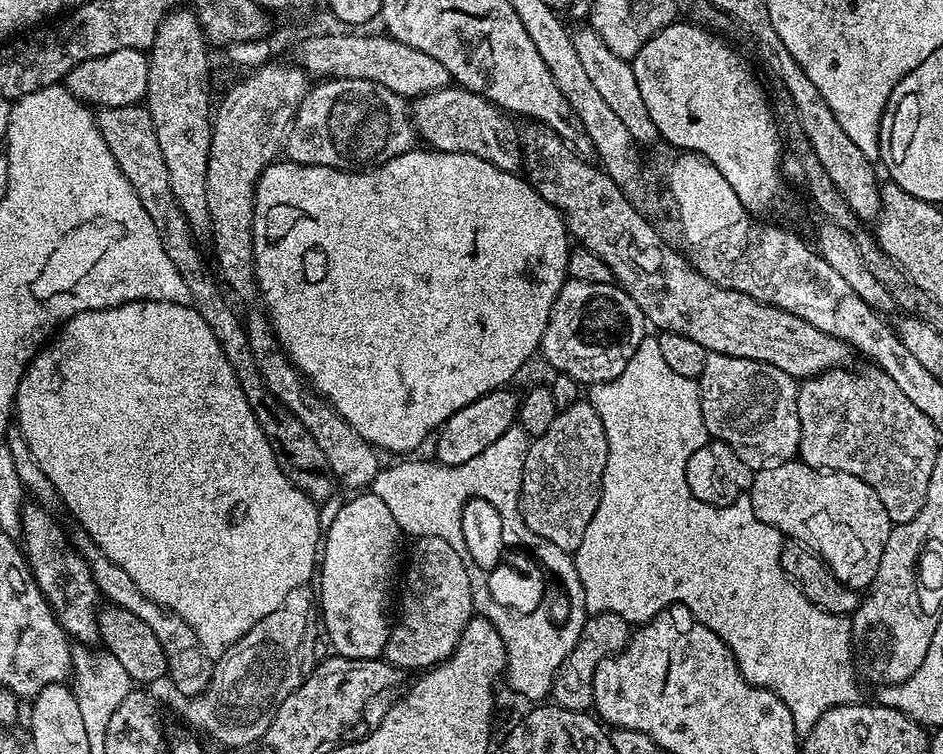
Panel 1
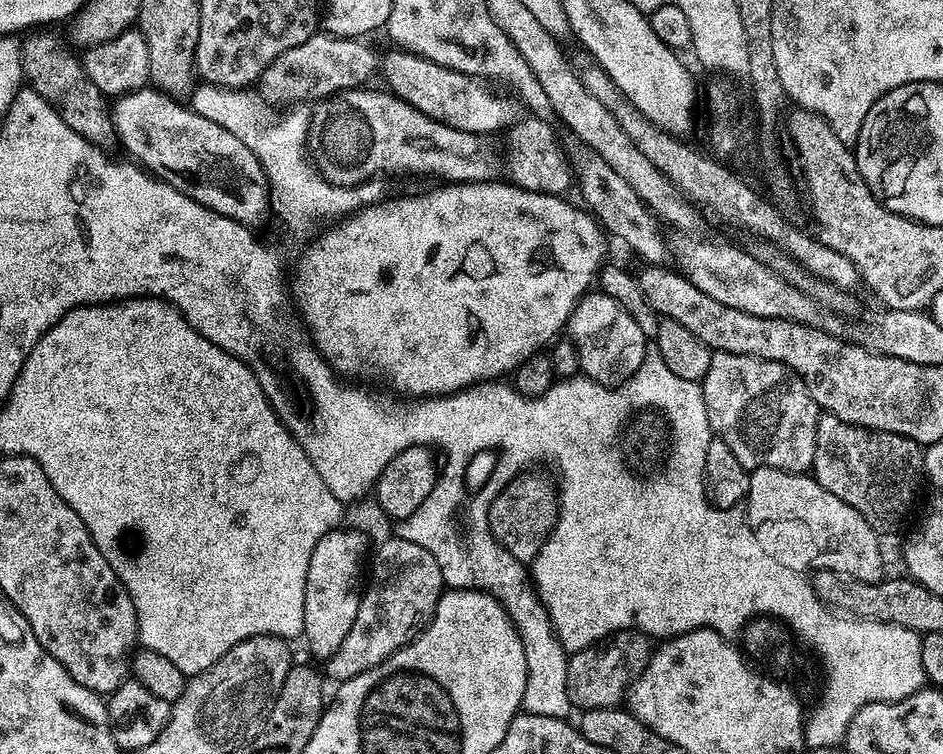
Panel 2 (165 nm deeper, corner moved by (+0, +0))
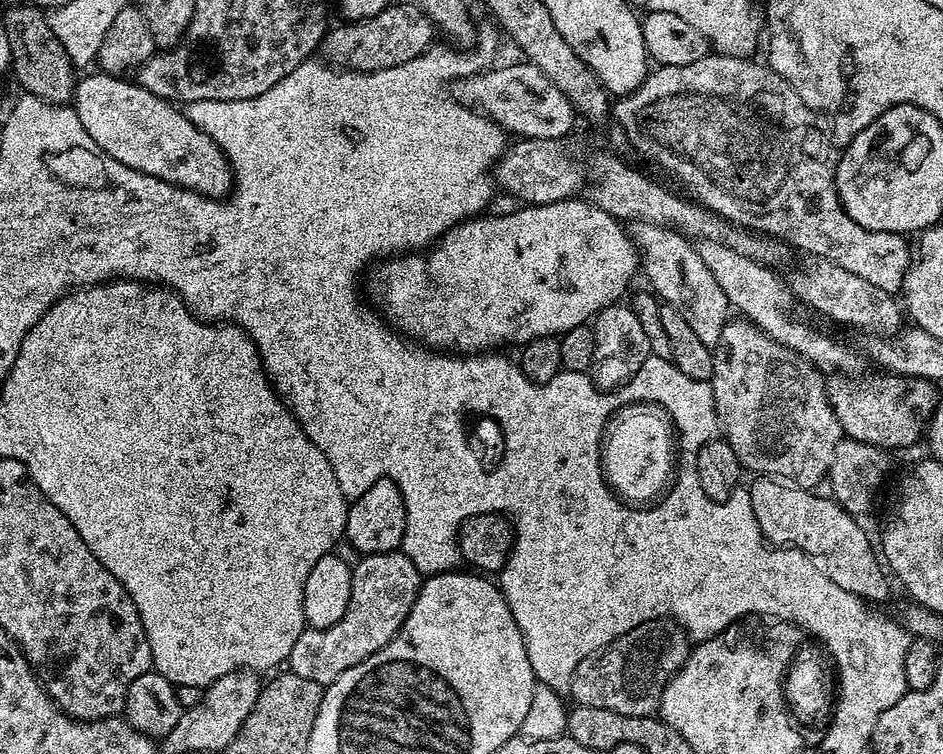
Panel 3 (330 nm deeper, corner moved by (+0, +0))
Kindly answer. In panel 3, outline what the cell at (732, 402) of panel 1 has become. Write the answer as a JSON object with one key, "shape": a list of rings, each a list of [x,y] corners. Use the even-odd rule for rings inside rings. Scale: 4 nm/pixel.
{"shape":[[[747,318],[729,319],[725,323],[722,330],[722,338],[720,343],[716,345],[712,357],[714,358],[714,370],[712,371],[712,397],[714,398],[714,406],[716,407],[716,423],[719,431],[722,433],[723,439],[727,440],[728,444],[734,450],[734,454],[740,460],[741,465],[745,469],[748,468],[752,474],[763,474],[773,478],[779,478],[785,482],[797,484],[800,488],[807,488],[809,490],[815,489],[816,483],[823,481],[828,475],[828,467],[834,456],[834,446],[838,446],[838,442],[842,439],[840,430],[840,423],[832,409],[832,403],[828,401],[828,390],[826,387],[825,377],[822,375],[816,365],[811,364],[809,360],[804,360],[797,353],[793,352],[791,348],[784,344],[779,344],[777,340],[772,340],[760,328],[756,327],[751,320]]]}

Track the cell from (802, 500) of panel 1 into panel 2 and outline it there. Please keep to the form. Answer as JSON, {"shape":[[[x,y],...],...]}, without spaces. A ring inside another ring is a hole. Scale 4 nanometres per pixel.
{"shape":[[[753,468],[748,478],[746,505],[749,516],[755,521],[771,517],[797,517],[822,531],[825,552],[820,568],[871,584],[885,579],[884,556],[880,553],[881,537],[861,512],[842,502],[842,498],[830,494],[830,490],[826,490],[815,475],[783,472],[781,468]]]}

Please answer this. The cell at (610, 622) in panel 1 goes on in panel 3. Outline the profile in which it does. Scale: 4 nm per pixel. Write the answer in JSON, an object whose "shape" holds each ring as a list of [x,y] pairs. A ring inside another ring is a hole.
{"shape":[[[661,618],[642,622],[642,626],[634,626],[626,634],[622,634],[614,642],[610,642],[602,650],[582,658],[572,675],[570,696],[576,699],[577,705],[598,706],[602,710],[615,710],[618,714],[631,716],[650,716],[660,707],[660,695],[668,678],[686,662],[690,651],[690,637],[681,624],[675,620]]]}

